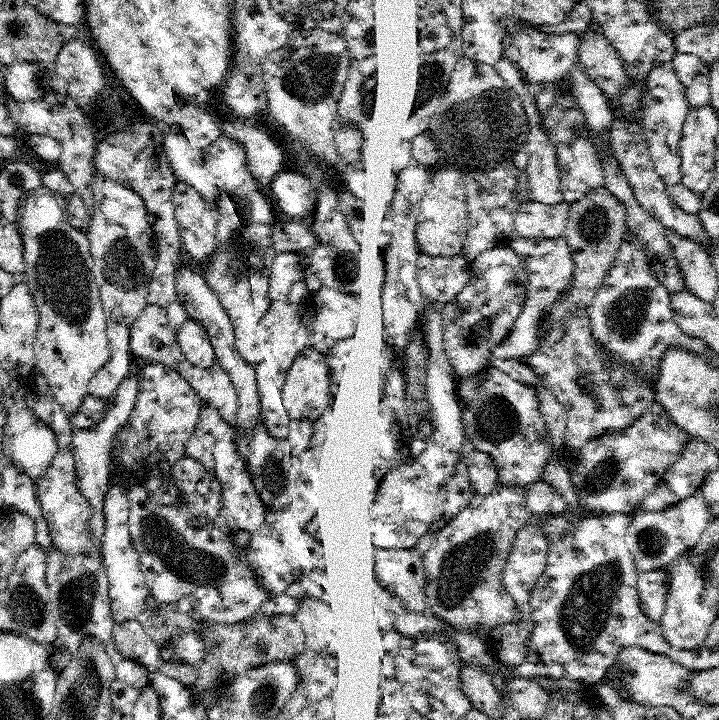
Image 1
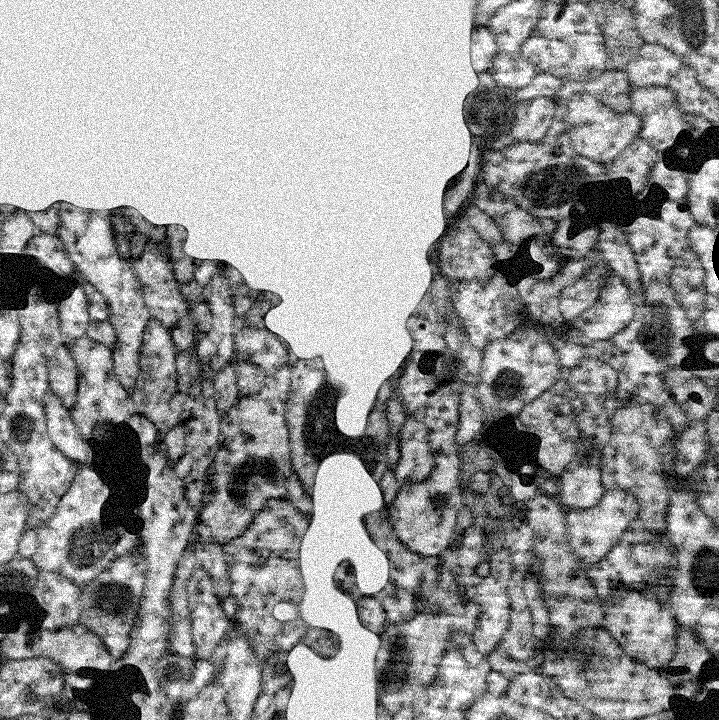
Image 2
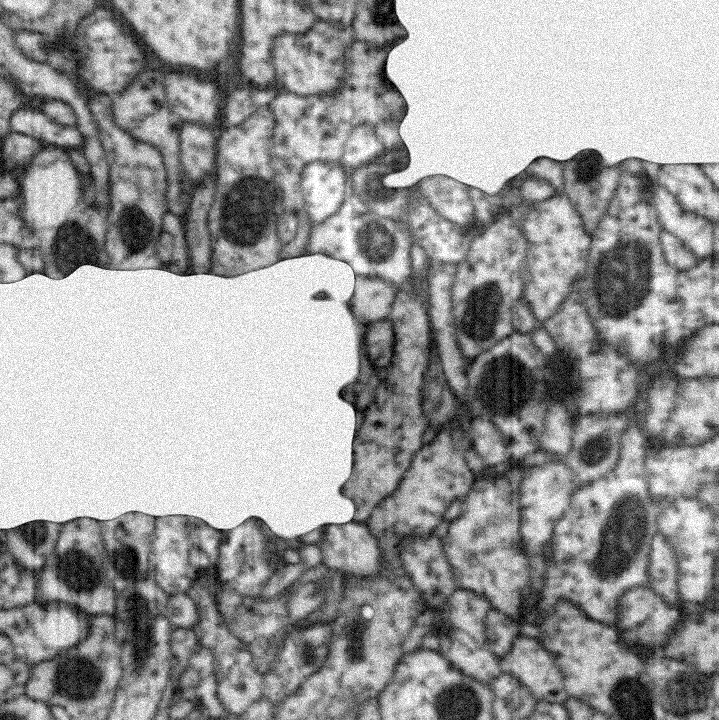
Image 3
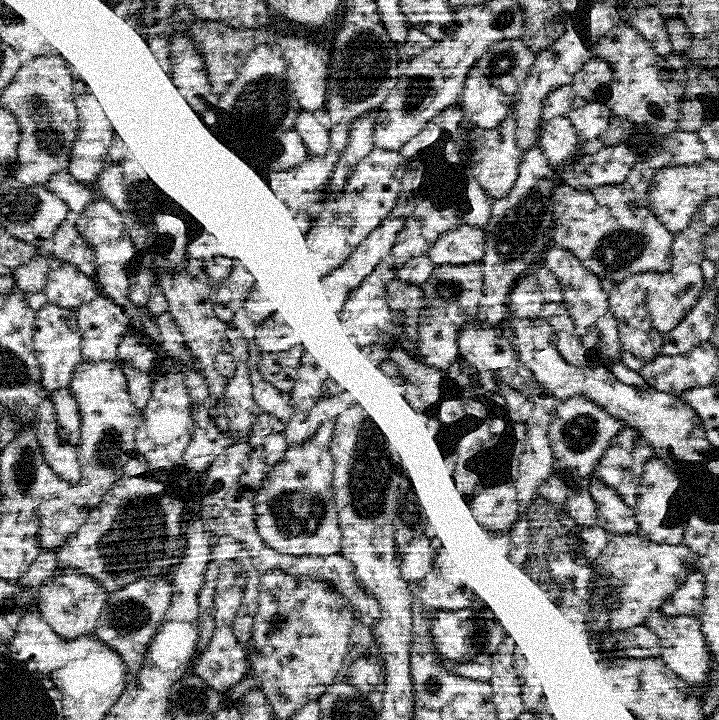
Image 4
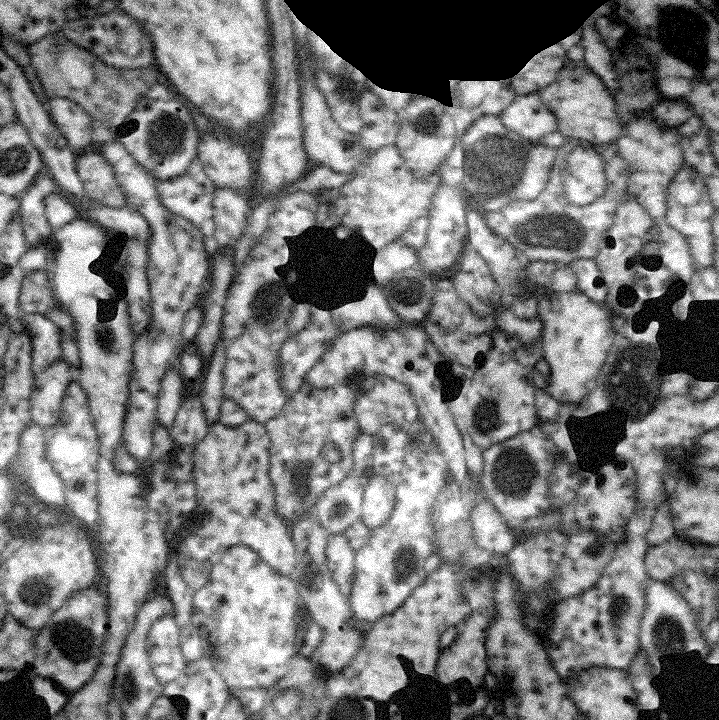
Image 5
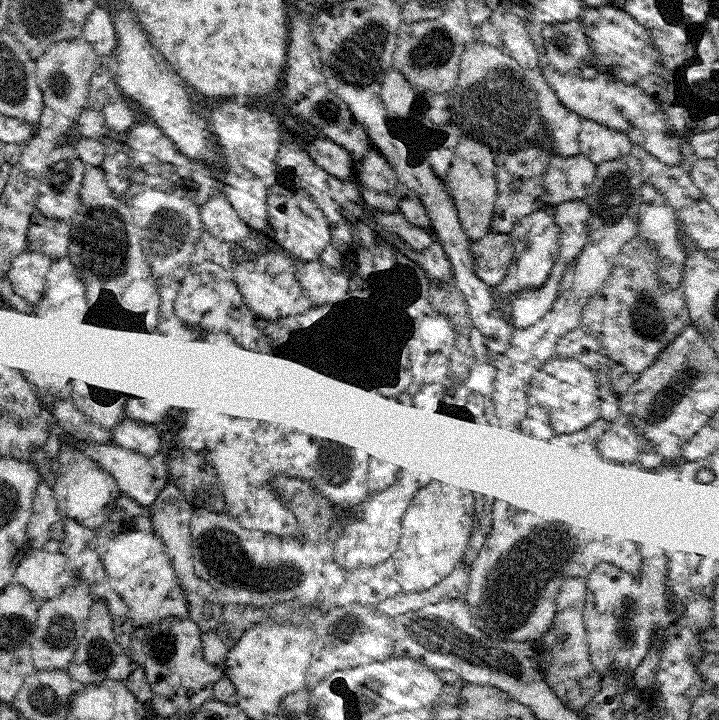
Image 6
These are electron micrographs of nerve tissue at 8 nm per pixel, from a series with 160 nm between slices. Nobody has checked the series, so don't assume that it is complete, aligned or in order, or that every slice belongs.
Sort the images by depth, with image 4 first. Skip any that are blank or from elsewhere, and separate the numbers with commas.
4, 2, 5, 3, 1, 6

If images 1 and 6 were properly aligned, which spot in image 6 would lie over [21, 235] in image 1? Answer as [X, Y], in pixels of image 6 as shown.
[66, 225]

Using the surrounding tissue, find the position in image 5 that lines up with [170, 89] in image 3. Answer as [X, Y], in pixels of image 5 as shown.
[206, 174]

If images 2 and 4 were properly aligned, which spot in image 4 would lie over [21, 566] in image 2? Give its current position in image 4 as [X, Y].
[37, 578]

